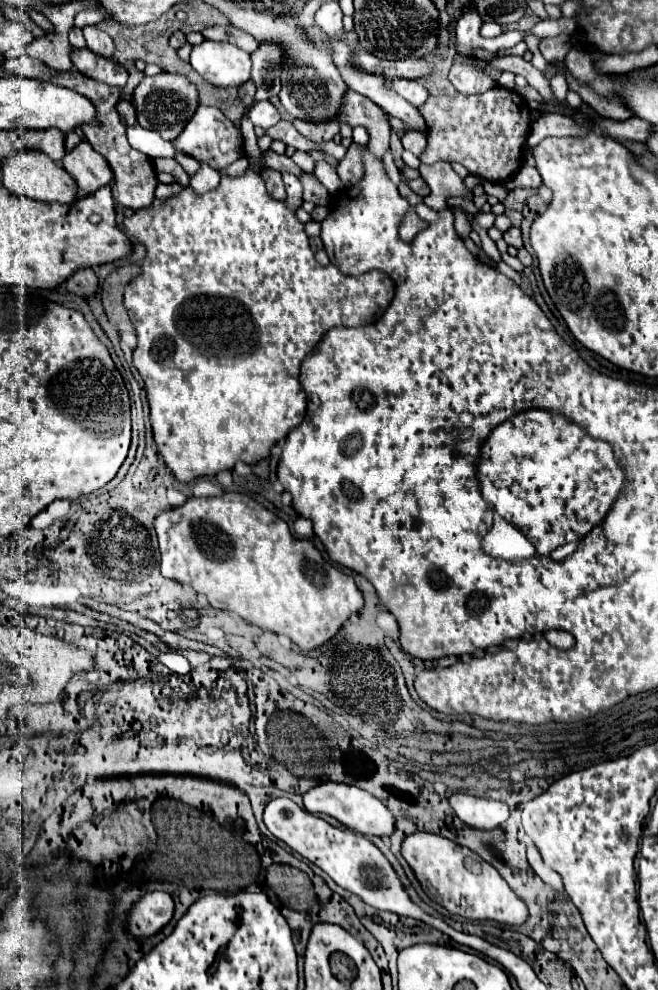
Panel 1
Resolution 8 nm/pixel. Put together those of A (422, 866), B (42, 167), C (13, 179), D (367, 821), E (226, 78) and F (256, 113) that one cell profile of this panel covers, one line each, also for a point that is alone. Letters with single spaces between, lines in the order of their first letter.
A
B C
D
E
F

